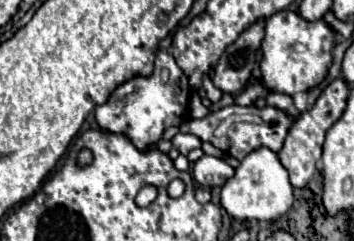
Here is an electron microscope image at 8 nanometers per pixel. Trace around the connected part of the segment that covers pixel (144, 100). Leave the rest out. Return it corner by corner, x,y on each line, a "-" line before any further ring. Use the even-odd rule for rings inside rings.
160,50
156,54
156,66
152,76
148,78
132,78
118,86
114,94
108,98
106,104
96,106
96,122
102,130
114,134
126,134
130,142
142,150
160,140
162,132
170,126
180,126
188,116
188,98
190,86
188,78
182,74
178,64
174,62
172,54

